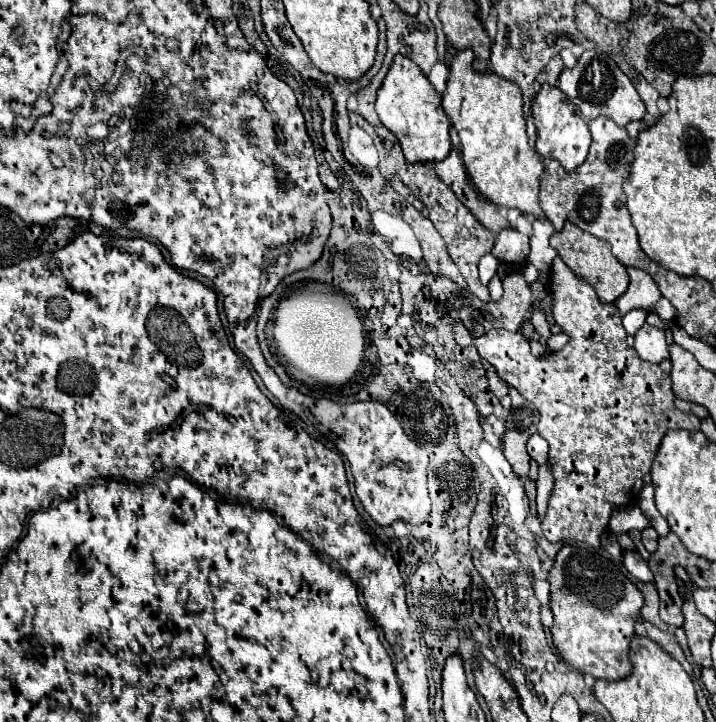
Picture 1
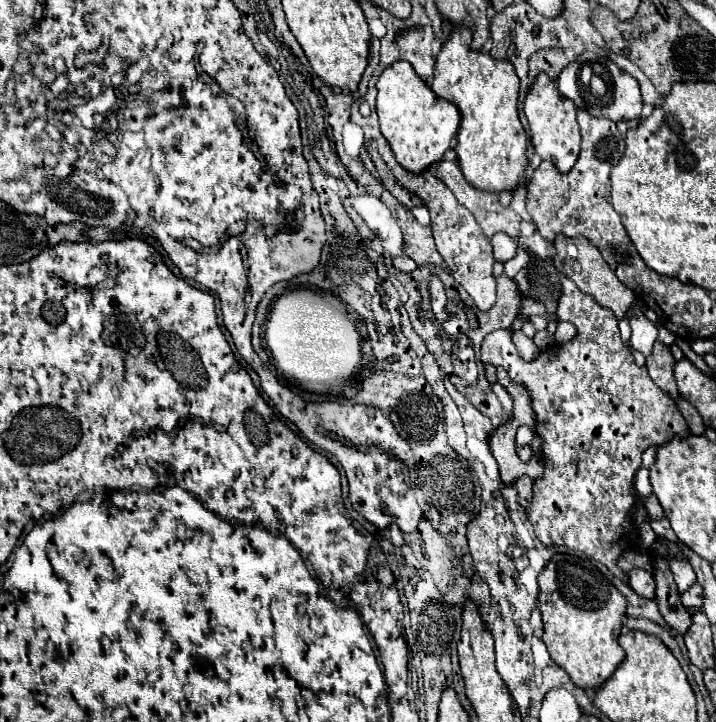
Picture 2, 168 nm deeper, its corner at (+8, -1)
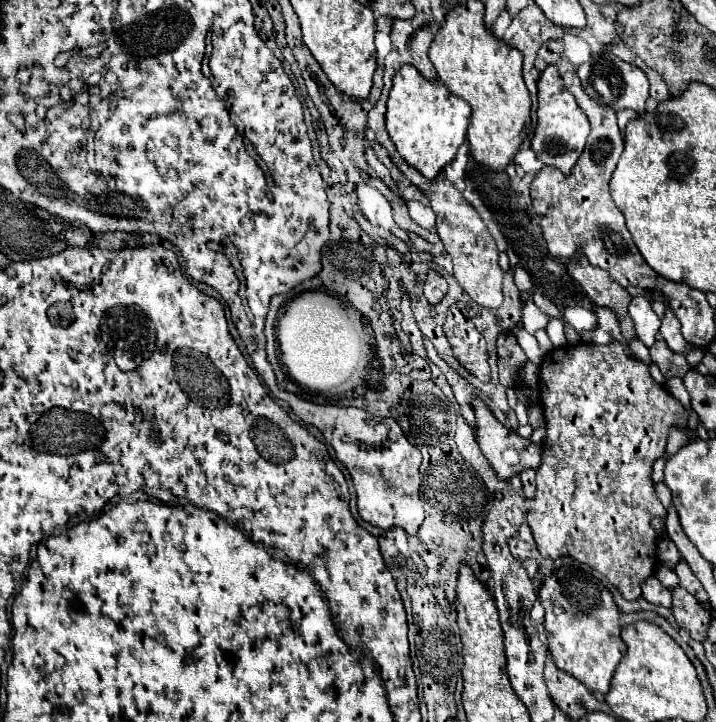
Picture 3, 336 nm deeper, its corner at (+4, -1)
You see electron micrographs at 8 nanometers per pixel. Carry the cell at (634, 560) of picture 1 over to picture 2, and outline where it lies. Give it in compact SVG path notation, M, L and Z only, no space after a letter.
M632 570L630 572L630 580L628 580L630 588L638 594L638 596L644 596L644 598L654 598L654 590L656 590L656 582L652 578L650 572L646 570Z

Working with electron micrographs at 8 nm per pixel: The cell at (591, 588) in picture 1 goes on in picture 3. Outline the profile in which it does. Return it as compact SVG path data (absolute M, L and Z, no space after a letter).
M568 564L542 580L538 596L546 610L544 626L554 664L578 678L592 692L606 694L614 670L626 650L620 638L620 608L616 606L612 592L592 574Z

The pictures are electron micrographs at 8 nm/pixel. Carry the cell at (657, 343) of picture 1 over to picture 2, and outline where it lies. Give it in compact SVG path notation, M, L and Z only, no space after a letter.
M636 308L630 312L628 320L630 320L630 328L632 328L632 338L630 338L632 348L642 352L644 356L650 356L652 346L658 336L658 328Z

